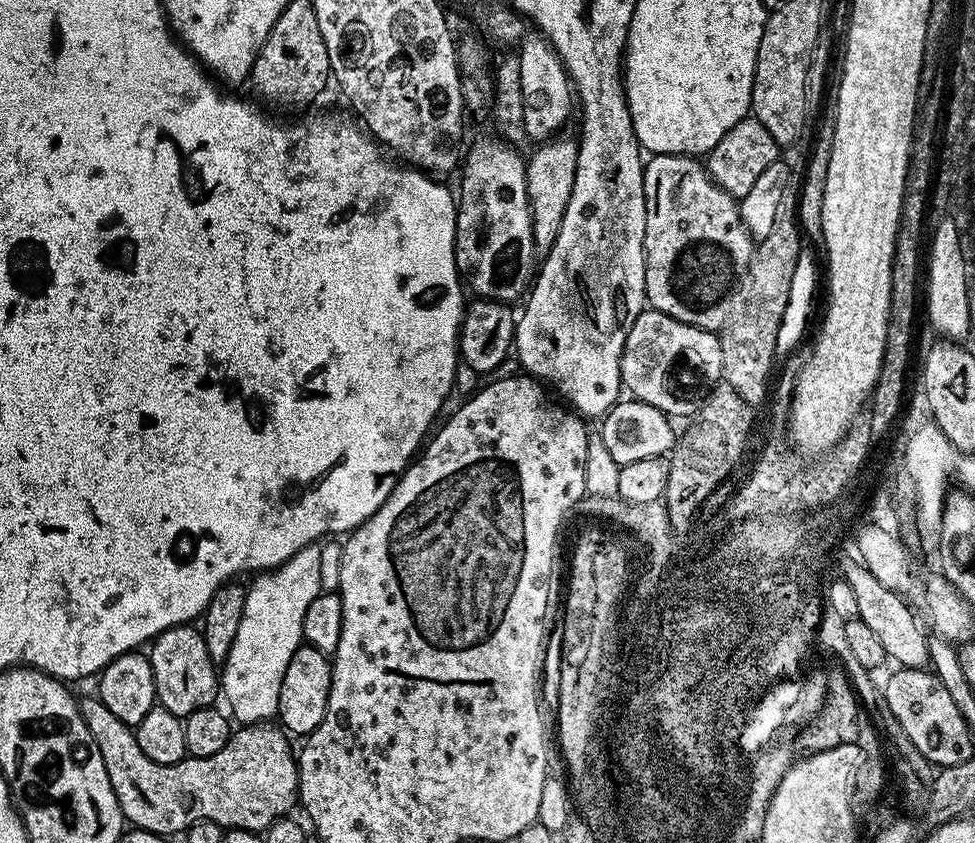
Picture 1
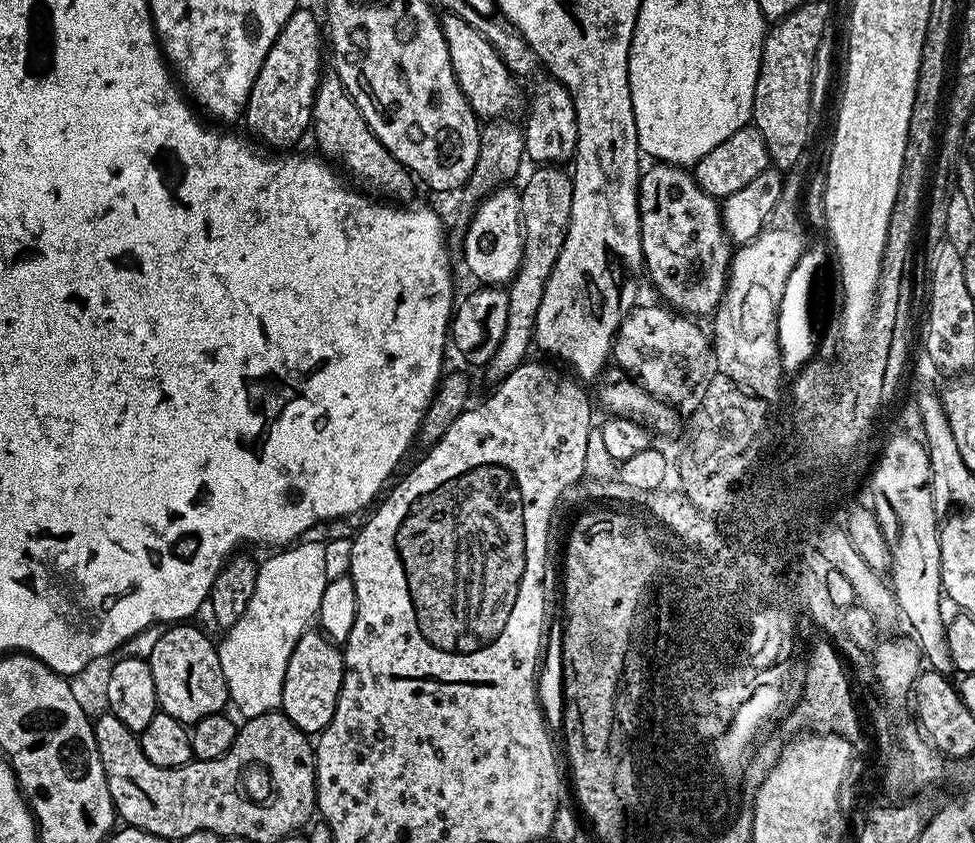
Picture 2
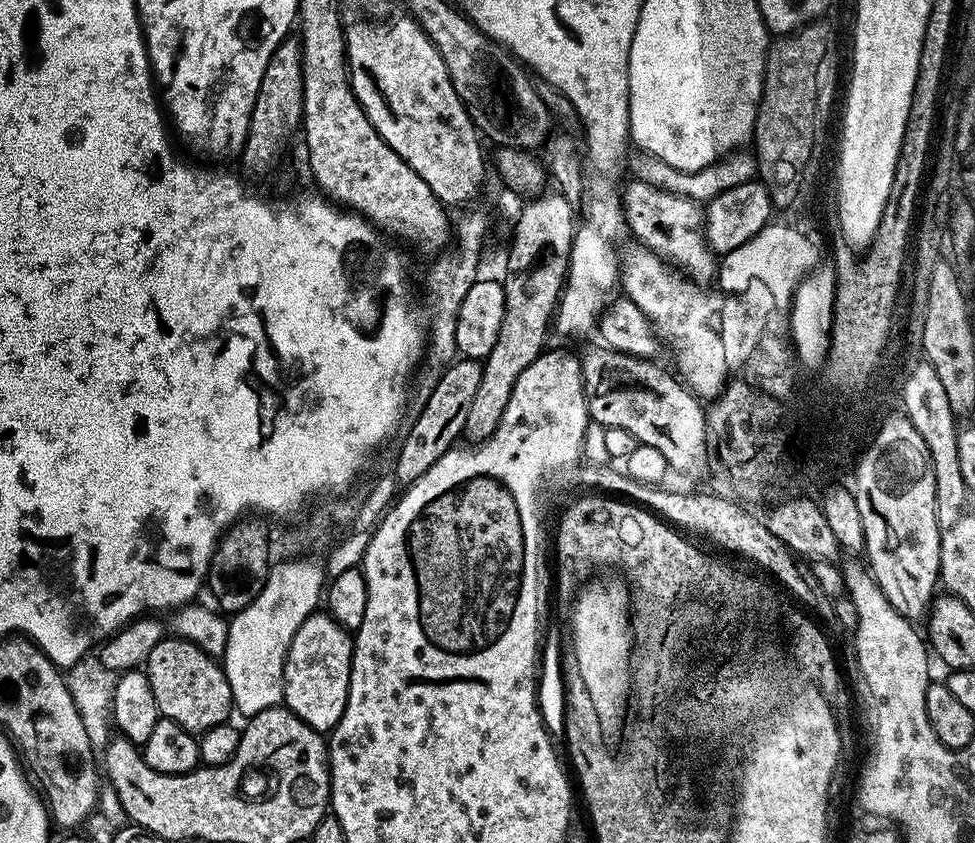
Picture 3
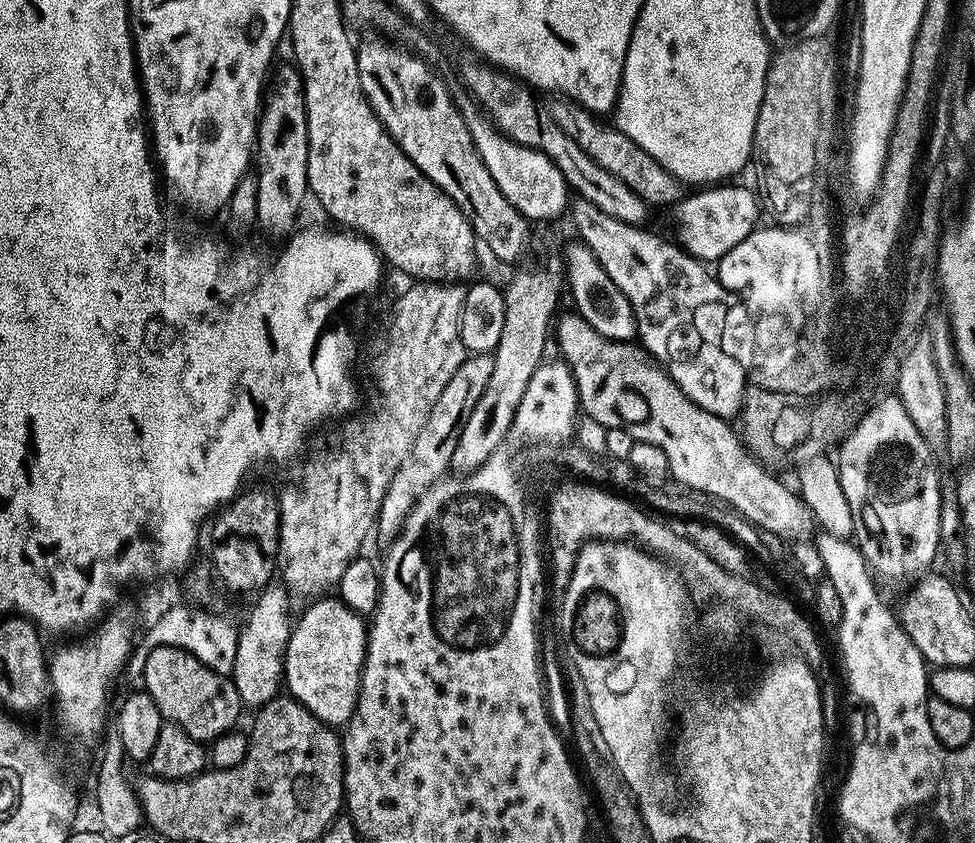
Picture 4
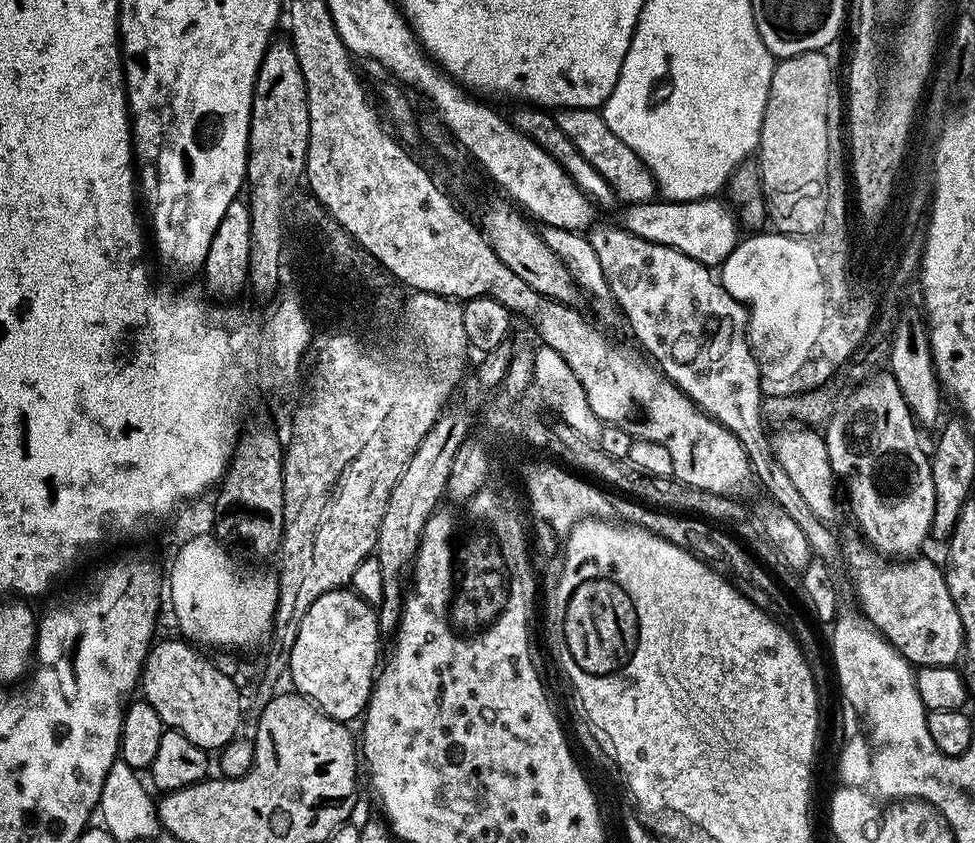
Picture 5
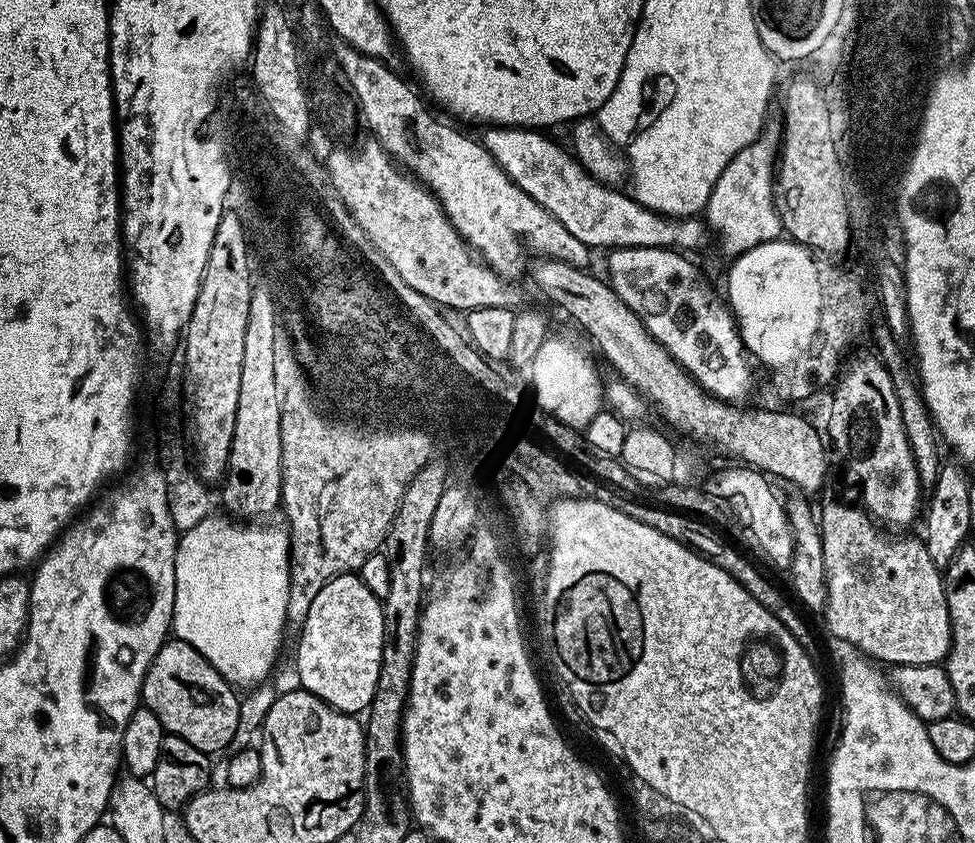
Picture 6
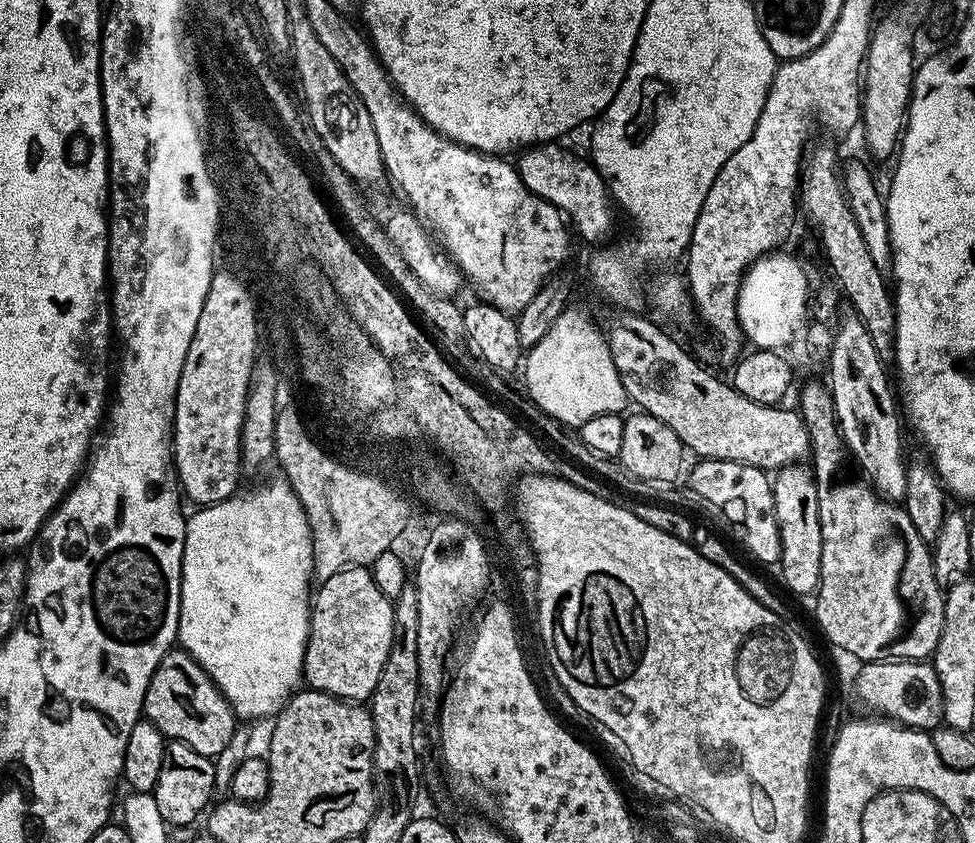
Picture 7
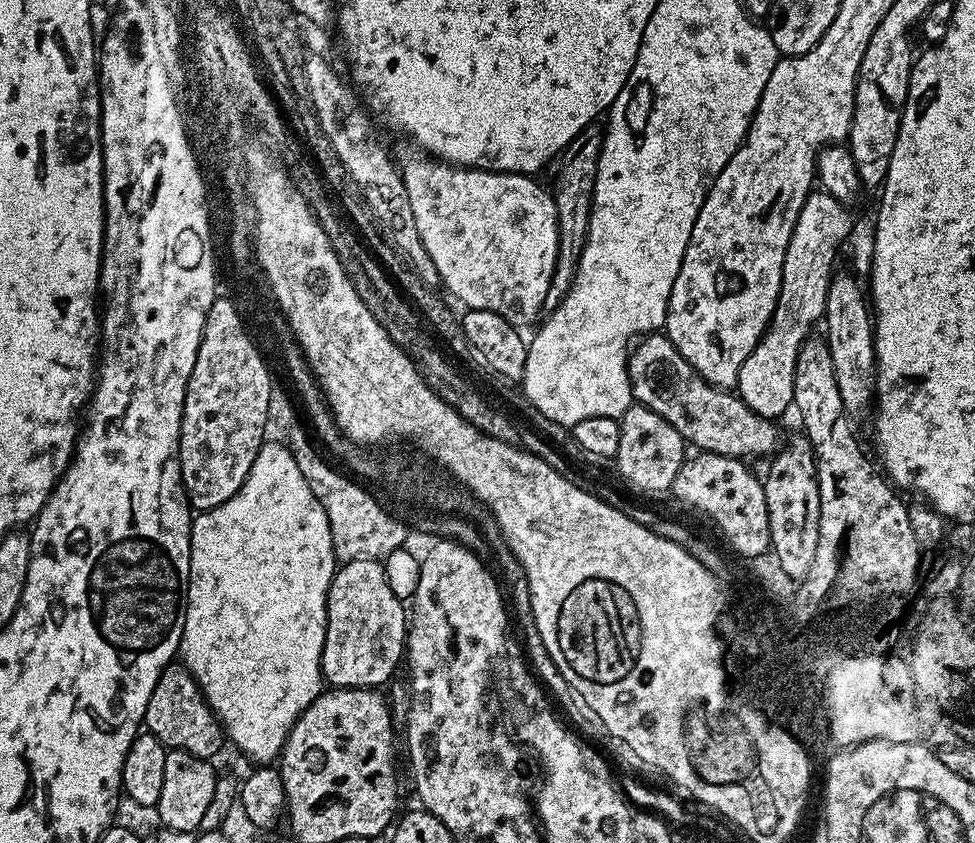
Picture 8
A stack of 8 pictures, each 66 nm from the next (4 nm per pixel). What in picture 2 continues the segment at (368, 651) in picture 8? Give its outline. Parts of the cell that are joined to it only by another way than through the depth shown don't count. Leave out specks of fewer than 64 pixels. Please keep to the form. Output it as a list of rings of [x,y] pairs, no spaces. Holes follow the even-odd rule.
[[[309,630],[298,638],[294,654],[286,666],[286,682],[282,686],[280,708],[298,730],[306,734],[318,734],[334,718],[334,706],[342,690],[344,677],[344,653],[323,632]]]

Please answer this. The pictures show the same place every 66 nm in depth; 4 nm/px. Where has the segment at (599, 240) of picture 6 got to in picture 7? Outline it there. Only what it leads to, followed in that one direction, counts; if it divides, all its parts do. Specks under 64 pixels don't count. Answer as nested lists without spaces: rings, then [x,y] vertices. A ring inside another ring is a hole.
[[[556,142],[537,144],[523,149],[519,153],[520,161],[514,167],[519,172],[522,182],[538,198],[550,202],[561,212],[567,214],[573,227],[586,240],[594,242],[602,239],[614,222],[614,201],[608,195],[608,186],[601,178],[595,164],[587,159],[576,161],[572,152],[567,152]]]

